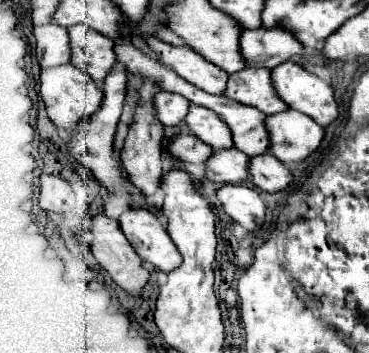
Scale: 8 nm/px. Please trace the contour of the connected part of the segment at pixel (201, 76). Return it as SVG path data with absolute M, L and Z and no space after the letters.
M156 37L148 39L148 47L158 55L158 59L170 65L180 77L204 89L206 93L224 93L228 83L228 73L210 61L204 61L200 53L188 47L174 47Z

